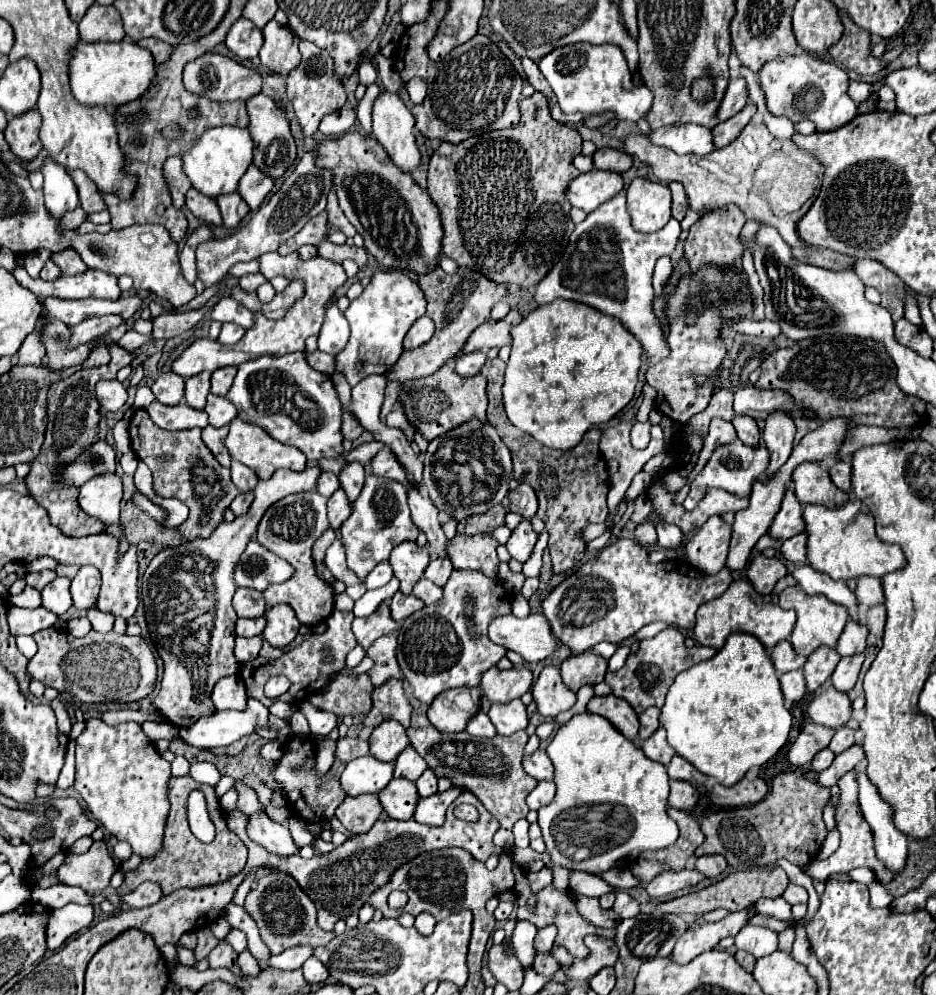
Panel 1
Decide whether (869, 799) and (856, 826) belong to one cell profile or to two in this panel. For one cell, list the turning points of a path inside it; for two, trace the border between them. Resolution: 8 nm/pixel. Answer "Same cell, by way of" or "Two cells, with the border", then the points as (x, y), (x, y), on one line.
Two cells, with the border (854, 772), (858, 782), (859, 806), (864, 819), (872, 828), (877, 858), (896, 876)

